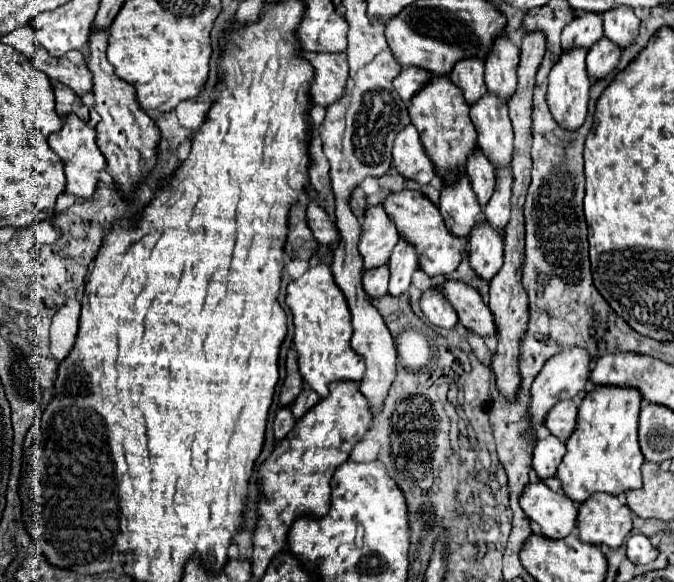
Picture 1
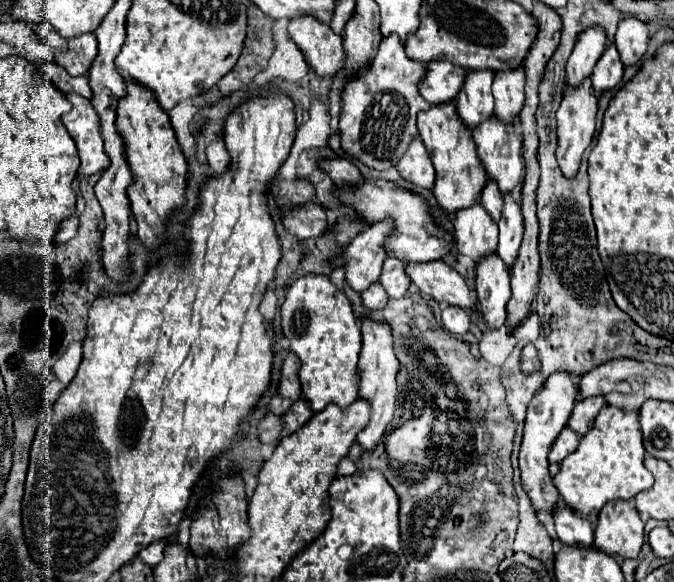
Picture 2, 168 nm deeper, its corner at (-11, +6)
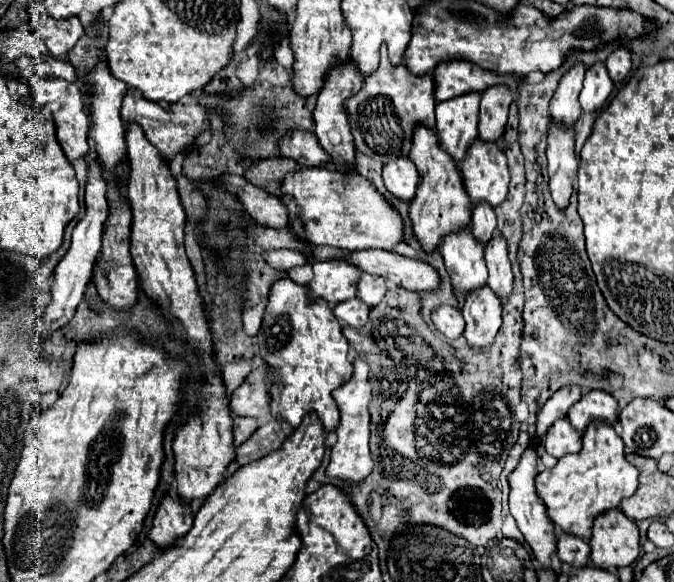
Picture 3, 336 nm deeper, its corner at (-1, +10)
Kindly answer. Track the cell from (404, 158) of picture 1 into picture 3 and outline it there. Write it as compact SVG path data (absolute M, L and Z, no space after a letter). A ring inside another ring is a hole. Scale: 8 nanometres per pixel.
M396 158L384 166L382 180L392 196L410 202L418 186L418 172L410 158Z

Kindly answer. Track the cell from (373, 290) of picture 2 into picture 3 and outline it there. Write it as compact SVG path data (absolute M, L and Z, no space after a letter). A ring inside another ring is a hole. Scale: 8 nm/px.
M350 298L350 300L334 306L332 312L342 324L348 324L350 328L362 328L368 320L370 308L366 308L366 304L362 304L362 300Z

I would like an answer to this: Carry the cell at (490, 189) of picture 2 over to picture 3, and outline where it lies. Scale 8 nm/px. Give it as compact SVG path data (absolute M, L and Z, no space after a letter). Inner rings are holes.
M478 204L474 208L474 212L472 212L470 230L472 230L474 238L480 244L488 244L488 240L494 236L494 230L496 230L496 214L494 214L494 208L490 208L488 204Z

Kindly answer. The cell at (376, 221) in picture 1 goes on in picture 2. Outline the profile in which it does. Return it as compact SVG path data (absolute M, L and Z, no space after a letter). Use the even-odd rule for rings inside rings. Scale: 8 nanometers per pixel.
M380 220L364 228L346 248L346 282L356 290L364 292L368 284L376 282L382 272L382 262L388 256L384 252L384 240L392 232L392 220Z

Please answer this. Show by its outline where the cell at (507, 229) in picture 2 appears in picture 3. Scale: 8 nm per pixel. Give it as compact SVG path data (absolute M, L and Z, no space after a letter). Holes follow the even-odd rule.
M494 234L494 238L486 244L484 258L488 266L488 288L500 298L500 302L504 302L512 292L512 270L508 246L500 234Z

